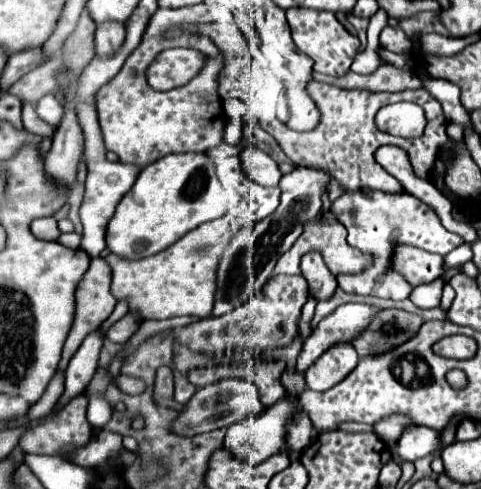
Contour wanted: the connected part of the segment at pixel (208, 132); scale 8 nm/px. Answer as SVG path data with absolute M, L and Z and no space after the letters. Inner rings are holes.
M206 3L180 9L158 9L152 15L140 45L130 53L120 73L98 91L96 111L104 135L104 145L108 151L114 151L122 163L146 167L170 153L210 151L212 147L222 143L224 117L216 81L224 67L222 53L218 51L218 47L214 47L214 43L206 35L198 35L192 31L184 31L174 37L164 37L166 31L178 29L184 23L212 23L212 21L220 21L220 9ZM170 47L188 47L202 53L216 53L216 57L208 57L200 73L184 87L176 87L170 91L154 91L146 83L146 69L160 51Z

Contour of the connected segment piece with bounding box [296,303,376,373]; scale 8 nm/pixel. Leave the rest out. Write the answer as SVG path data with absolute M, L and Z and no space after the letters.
M346 303L334 313L326 315L304 339L302 351L296 359L296 371L306 373L306 369L332 345L352 343L374 317L376 309L364 303Z

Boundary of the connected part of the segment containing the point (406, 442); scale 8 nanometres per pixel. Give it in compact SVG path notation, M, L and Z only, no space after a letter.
M414 425L400 439L400 451L394 453L398 461L416 461L420 457L430 455L440 447L440 431L432 431L428 427Z

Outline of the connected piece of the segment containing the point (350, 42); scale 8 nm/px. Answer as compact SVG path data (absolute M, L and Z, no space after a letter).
M288 9L286 11L290 29L292 29L292 39L300 51L304 51L308 57L314 59L314 71L326 73L326 75L344 75L356 53L358 53L358 37L350 35L334 17L332 11L312 11L312 9Z

